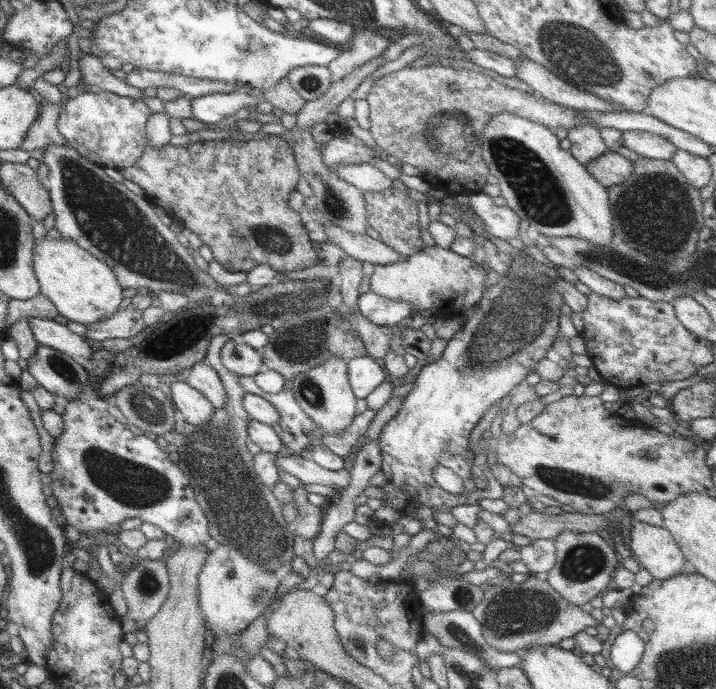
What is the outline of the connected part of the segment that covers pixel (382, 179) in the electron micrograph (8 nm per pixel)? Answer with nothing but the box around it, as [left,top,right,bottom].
[331,163,393,193]

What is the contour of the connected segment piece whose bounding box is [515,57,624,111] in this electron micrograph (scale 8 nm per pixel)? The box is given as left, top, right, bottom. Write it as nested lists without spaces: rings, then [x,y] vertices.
[[[526,57],[515,62],[515,76],[524,84],[528,84],[534,95],[574,111],[624,111],[618,106],[613,106],[611,102],[598,98],[594,92],[570,86],[544,66]]]

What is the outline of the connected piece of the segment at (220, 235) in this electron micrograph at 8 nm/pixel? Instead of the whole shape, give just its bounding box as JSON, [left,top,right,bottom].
[120,135,318,273]

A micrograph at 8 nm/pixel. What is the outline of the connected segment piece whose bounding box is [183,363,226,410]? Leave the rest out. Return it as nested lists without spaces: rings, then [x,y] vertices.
[[[197,363],[184,374],[183,379],[188,386],[198,390],[215,410],[224,407],[226,392],[214,368]]]

